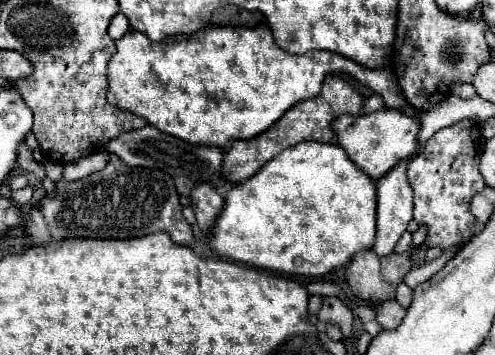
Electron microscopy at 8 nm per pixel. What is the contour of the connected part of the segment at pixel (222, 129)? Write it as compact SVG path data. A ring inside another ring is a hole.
M209 24L199 32L165 38L161 42L151 42L143 32L129 30L115 44L117 52L111 56L107 66L107 102L121 110L139 114L161 132L187 140L189 144L227 148L231 140L247 140L251 136L257 136L259 132L267 130L275 120L279 120L279 116L283 116L283 112L291 104L317 96L323 78L333 72L347 72L355 76L361 84L381 94L389 108L407 106L407 100L403 98L401 86L391 68L367 70L353 60L331 52L309 52L305 56L291 54L275 44L271 30L263 24L237 28Z

